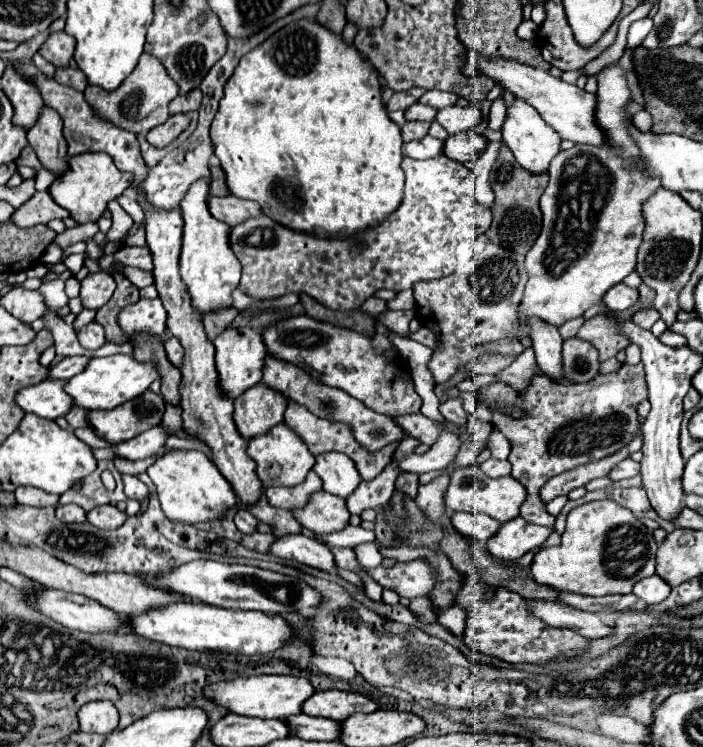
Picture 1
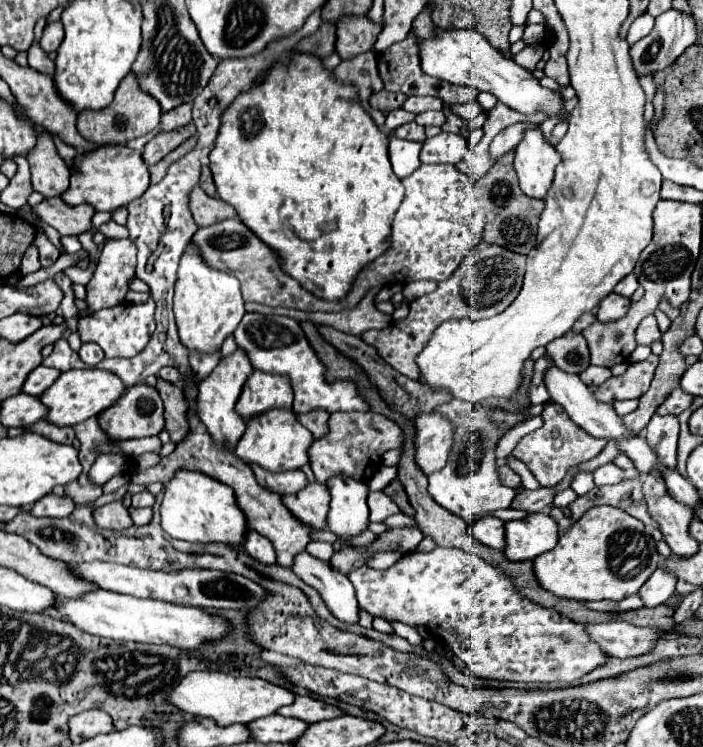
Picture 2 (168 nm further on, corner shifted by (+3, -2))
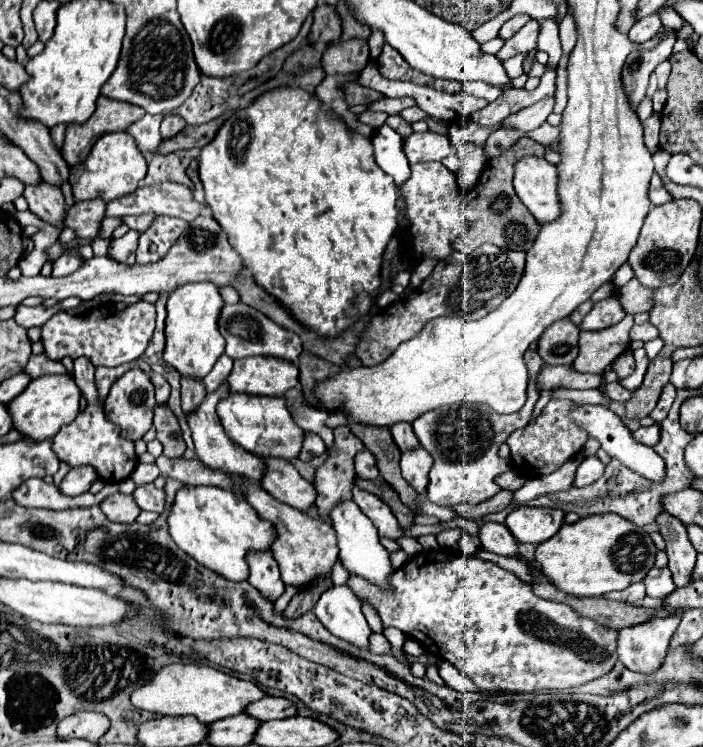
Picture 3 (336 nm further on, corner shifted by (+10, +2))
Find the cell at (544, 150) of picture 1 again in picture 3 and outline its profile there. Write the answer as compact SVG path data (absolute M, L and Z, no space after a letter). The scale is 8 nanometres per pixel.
M524 156L516 164L514 190L538 224L556 220L562 214L556 186L558 172L544 158Z

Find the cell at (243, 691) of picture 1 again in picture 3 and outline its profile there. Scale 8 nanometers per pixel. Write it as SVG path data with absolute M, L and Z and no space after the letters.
M168 664L130 694L130 702L138 710L146 710L158 716L196 716L202 724L236 716L244 712L250 702L264 698L264 692L248 680L238 680L216 668L200 664Z

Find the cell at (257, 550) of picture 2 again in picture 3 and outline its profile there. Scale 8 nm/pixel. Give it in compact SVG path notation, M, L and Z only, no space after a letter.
M252 552L248 556L250 578L248 582L270 602L276 602L284 594L284 582L280 580L278 564L272 552Z

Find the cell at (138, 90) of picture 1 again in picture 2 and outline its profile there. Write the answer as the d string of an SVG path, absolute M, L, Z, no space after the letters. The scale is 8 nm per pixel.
M129 72L129 76L125 76L125 80L119 84L109 108L101 108L97 112L79 112L77 130L81 136L97 144L125 144L127 140L153 132L159 126L159 118L161 106L157 100L153 100L153 96L147 96L147 92L141 92L141 88L137 88L137 76Z

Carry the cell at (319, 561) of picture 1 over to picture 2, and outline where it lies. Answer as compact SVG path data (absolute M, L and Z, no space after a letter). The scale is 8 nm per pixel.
M309 552L297 554L297 560L293 562L293 572L303 582L319 590L327 608L339 620L345 622L359 620L357 618L359 604L355 598L355 588L343 572L337 572L337 568L329 568L329 562L313 558Z

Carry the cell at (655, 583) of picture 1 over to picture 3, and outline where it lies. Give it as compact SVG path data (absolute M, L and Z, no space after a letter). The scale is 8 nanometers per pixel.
M652 568L646 574L644 584L646 584L646 594L652 598L666 598L676 588L668 568Z

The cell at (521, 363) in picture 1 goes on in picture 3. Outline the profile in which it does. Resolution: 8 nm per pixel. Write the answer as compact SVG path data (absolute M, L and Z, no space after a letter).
M544 366L538 382L540 382L540 390L558 388L558 386L584 390L584 388L598 388L600 376L598 374L580 374L568 366Z

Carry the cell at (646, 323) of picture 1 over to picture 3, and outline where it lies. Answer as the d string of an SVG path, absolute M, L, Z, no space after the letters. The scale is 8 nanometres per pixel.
M650 322L640 324L640 326L634 326L634 328L630 330L630 338L632 338L632 340L648 342L648 340L652 340L652 338L656 338L656 336L658 336L658 330L656 330Z

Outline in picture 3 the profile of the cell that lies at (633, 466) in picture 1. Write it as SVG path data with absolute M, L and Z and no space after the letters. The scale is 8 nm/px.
M586 456L582 460L582 464L576 468L576 478L574 478L574 486L582 488L592 484L594 480L598 480L604 472L604 464L596 458L596 456Z

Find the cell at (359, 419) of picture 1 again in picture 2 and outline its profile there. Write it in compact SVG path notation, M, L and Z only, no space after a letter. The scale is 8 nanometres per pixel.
M305 412L305 416L297 416L297 420L311 430L311 434L315 438L323 436L327 432L327 420L329 420L329 412Z

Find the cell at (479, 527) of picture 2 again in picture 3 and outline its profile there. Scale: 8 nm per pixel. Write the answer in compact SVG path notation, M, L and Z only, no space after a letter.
M488 522L480 526L480 542L482 548L488 552L494 552L498 556L516 558L518 556L518 542L510 534L510 530L504 524Z

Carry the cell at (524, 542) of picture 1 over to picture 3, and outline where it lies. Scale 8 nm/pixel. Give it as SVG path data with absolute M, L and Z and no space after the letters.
M520 506L506 518L506 526L518 542L540 544L552 538L564 524L564 510Z

